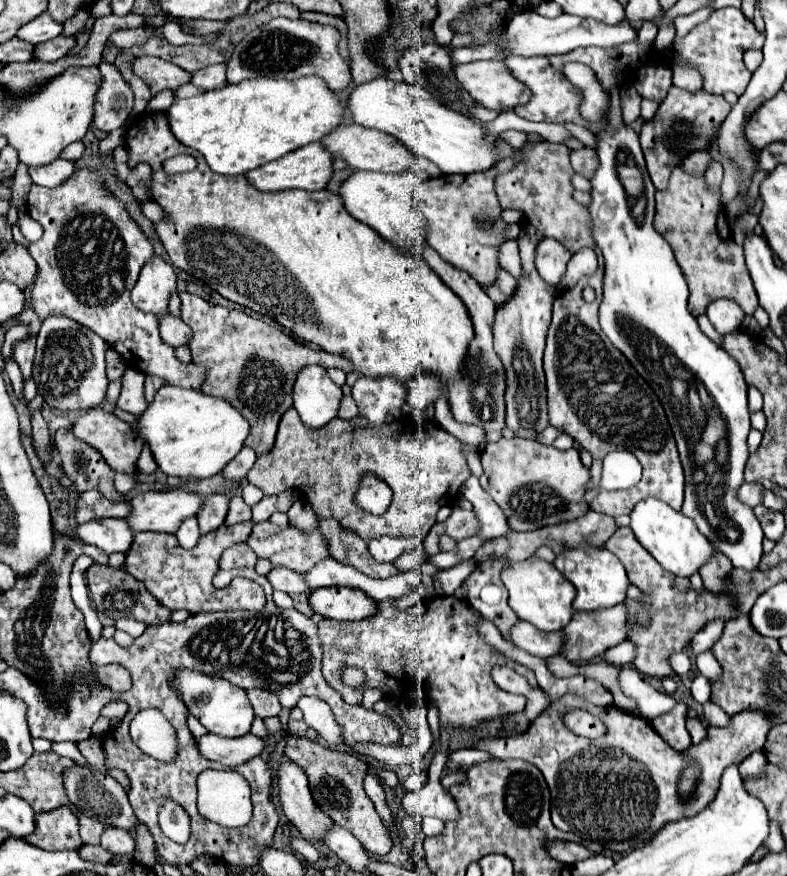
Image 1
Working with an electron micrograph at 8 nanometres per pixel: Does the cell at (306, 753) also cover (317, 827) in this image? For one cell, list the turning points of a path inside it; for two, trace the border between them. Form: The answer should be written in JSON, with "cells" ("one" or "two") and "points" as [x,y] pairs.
{"cells":"two","points":[[284,757],[287,757],[291,762],[294,762],[299,768],[303,769],[308,778],[313,800],[329,818],[333,819],[334,824]]}

